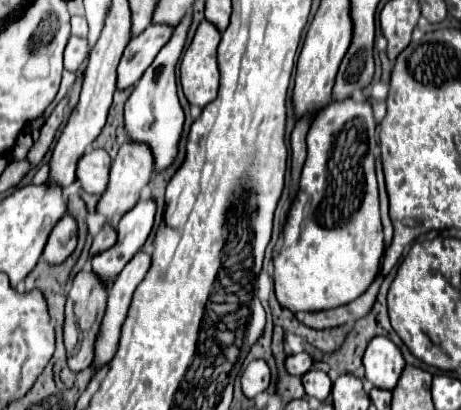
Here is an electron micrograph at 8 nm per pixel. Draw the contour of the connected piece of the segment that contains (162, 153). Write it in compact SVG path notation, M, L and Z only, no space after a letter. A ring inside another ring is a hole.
M185 16L179 22L179 26L175 28L175 32L173 32L171 40L167 42L167 46L161 48L161 52L157 54L157 58L153 60L153 64L145 70L145 74L141 76L141 80L135 84L133 94L127 98L127 104L125 104L125 110L123 110L125 132L127 132L129 140L147 144L151 148L151 154L155 156L153 174L159 174L159 172L167 170L175 162L175 158L179 154L179 142L183 138L185 114L183 114L183 108L179 104L179 98L177 98L175 66L177 66L179 54L183 50L189 24L191 24L189 16Z

